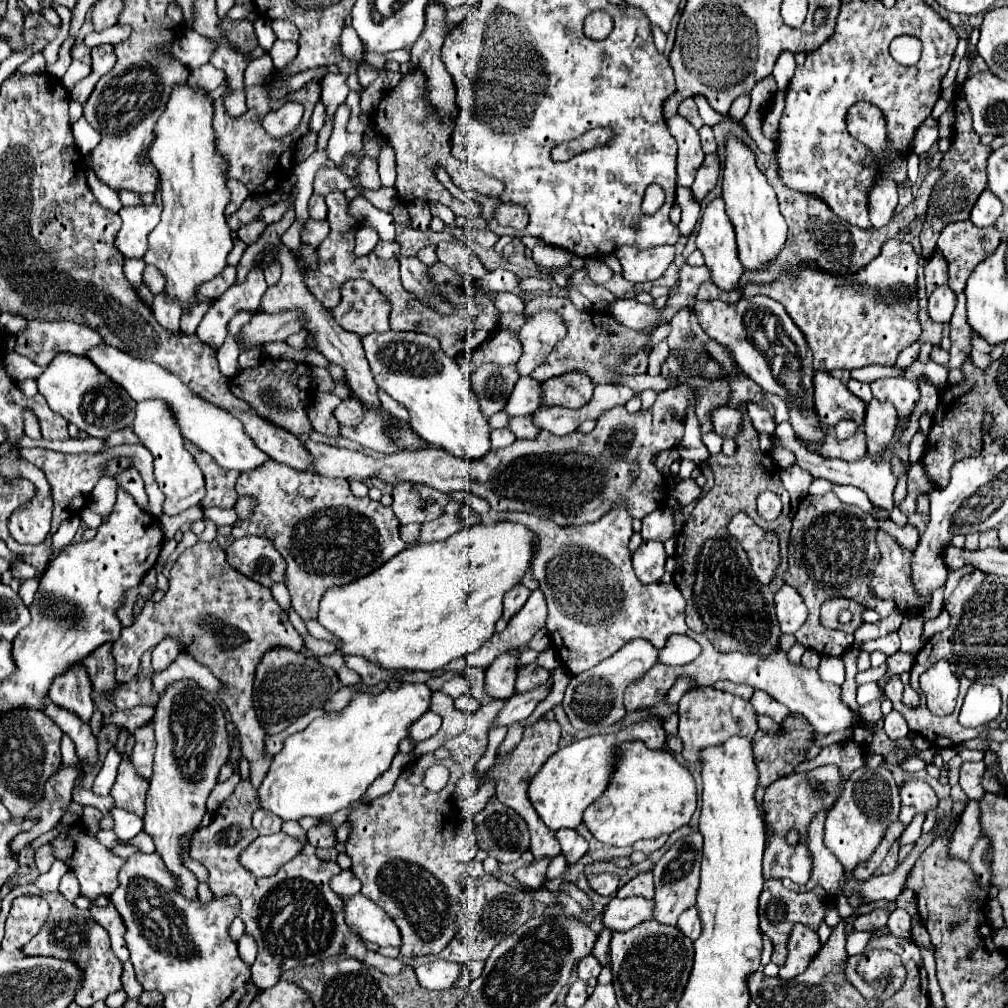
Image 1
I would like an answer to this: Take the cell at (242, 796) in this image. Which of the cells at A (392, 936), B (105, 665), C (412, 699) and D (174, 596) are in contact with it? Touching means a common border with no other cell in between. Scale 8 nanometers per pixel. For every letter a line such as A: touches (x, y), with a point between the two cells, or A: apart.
A: touches (348, 925)
B: apart
C: touches (256, 799)
D: touches (251, 783)

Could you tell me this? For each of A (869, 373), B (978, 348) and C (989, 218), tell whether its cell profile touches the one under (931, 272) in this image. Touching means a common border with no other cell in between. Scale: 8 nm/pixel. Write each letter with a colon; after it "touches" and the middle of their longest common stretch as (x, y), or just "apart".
A: apart
B: apart
C: apart

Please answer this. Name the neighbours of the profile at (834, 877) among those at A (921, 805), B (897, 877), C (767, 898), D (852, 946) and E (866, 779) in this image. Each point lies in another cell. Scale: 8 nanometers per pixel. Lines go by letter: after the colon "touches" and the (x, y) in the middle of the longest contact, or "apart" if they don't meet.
A: apart
B: touches (844, 885)
C: touches (819, 889)
D: apart
E: touches (829, 849)

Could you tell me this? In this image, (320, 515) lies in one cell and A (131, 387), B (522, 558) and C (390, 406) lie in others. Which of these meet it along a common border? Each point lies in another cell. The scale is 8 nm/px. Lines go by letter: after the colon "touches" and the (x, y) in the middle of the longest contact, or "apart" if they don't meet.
A: touches (256, 469)
B: touches (355, 579)
C: apart

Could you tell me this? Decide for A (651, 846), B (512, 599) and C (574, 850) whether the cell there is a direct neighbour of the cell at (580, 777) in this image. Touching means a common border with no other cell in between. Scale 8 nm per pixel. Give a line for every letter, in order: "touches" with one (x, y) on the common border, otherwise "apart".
A: apart
B: apart
C: touches (565, 827)

